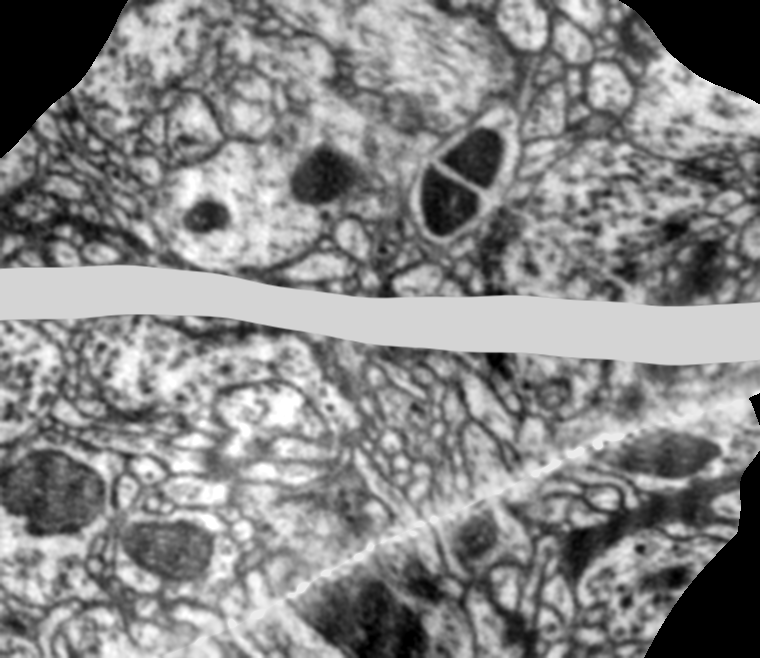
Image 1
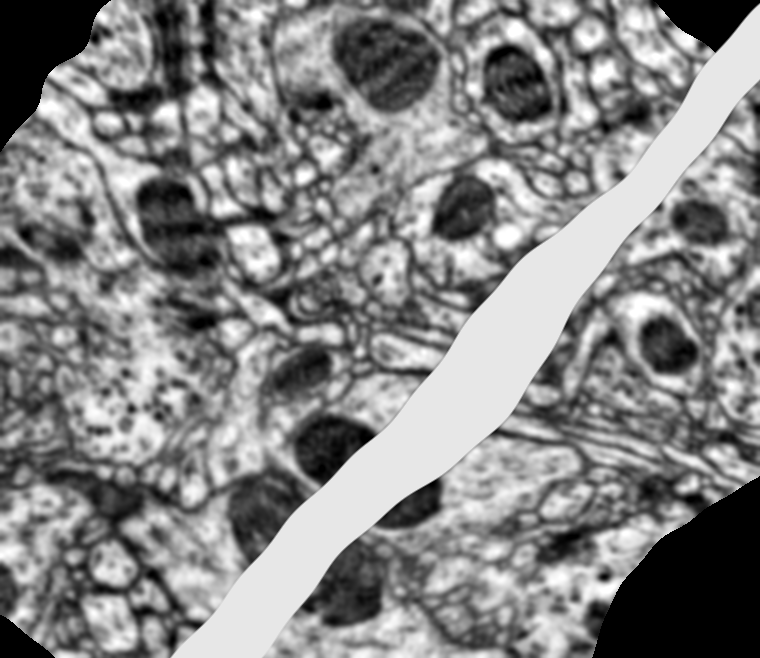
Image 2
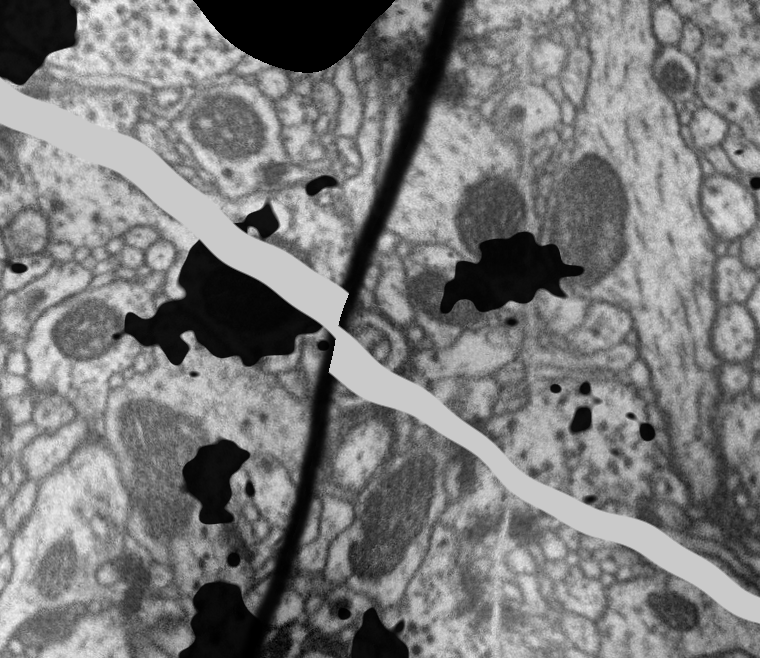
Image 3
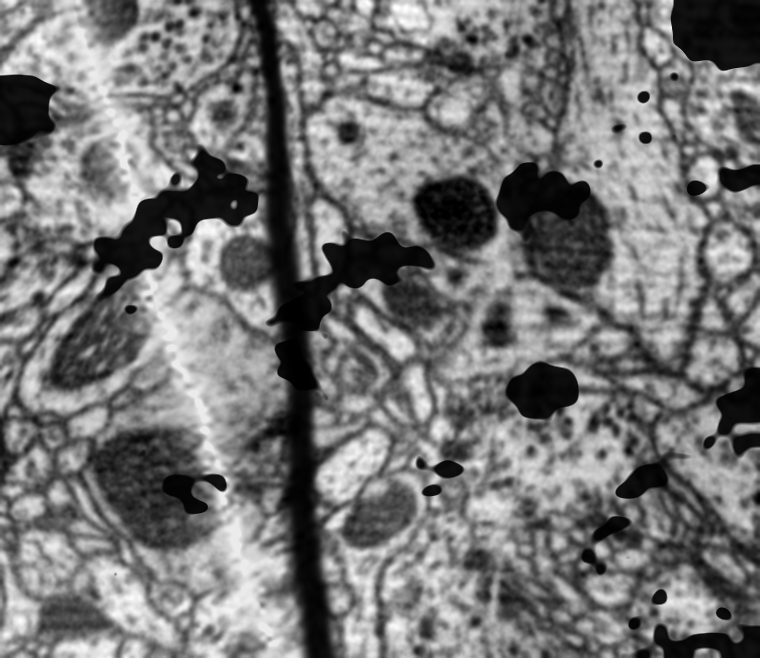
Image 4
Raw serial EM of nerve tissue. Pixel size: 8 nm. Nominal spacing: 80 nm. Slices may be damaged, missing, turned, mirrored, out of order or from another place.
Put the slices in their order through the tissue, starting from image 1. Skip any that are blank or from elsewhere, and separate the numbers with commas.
1, 4, 2, 3

